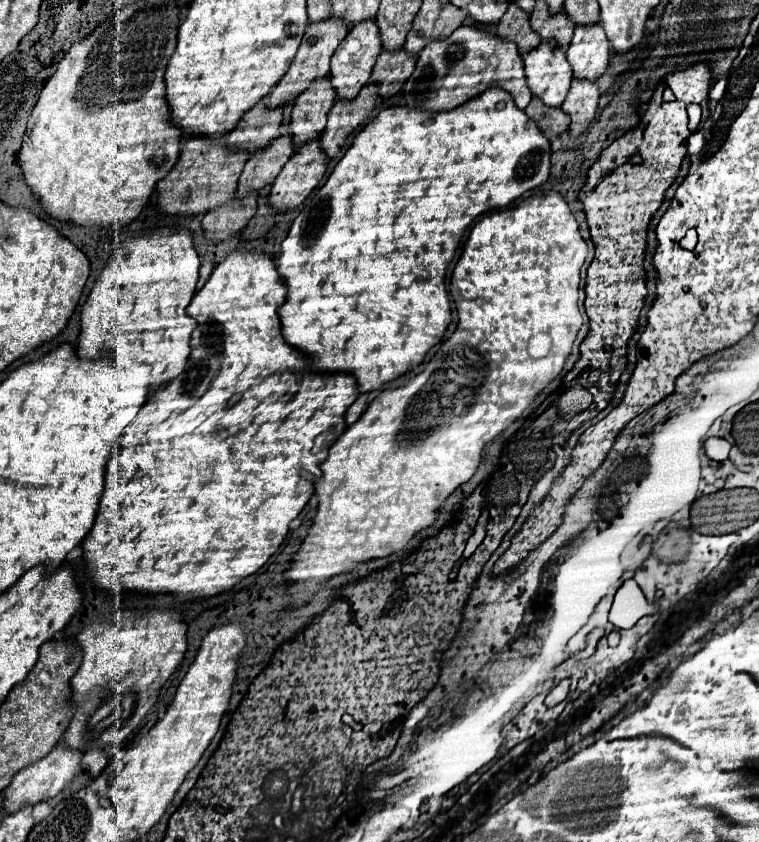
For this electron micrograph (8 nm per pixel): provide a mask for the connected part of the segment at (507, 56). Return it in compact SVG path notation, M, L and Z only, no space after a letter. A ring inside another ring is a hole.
M463 25L449 39L437 39L419 53L415 71L403 85L403 101L407 107L441 113L467 103L491 87L511 93L519 109L525 109L531 101L531 91L523 73L523 59L517 45L491 37L477 27Z

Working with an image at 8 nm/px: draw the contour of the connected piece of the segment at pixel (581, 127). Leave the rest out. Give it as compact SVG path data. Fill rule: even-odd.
M573 79L569 95L561 107L571 119L571 125L569 125L571 137L579 137L587 131L589 123L597 115L597 105L599 105L597 83Z

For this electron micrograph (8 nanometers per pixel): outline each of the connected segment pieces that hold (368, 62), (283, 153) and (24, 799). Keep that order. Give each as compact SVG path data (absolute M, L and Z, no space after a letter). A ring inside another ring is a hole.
M375 21L357 23L353 27L353 31L347 33L347 37L341 41L341 45L337 47L337 51L331 59L331 85L337 93L337 99L345 99L345 101L355 99L355 95L361 91L361 87L367 85L367 81L371 77L371 69L381 51L383 51L383 45L381 45L381 37L379 37L379 29L377 29Z
M279 137L267 149L251 155L239 179L237 199L243 199L245 195L255 193L267 185L273 185L275 177L281 173L283 165L291 159L291 155L293 155L291 137Z
M57 745L47 757L33 763L31 767L21 769L13 777L9 787L3 791L3 811L5 813L17 813L19 809L23 809L27 805L35 805L39 801L47 801L47 799L55 797L69 781L73 781L73 777L79 771L79 763L81 763L81 751Z

